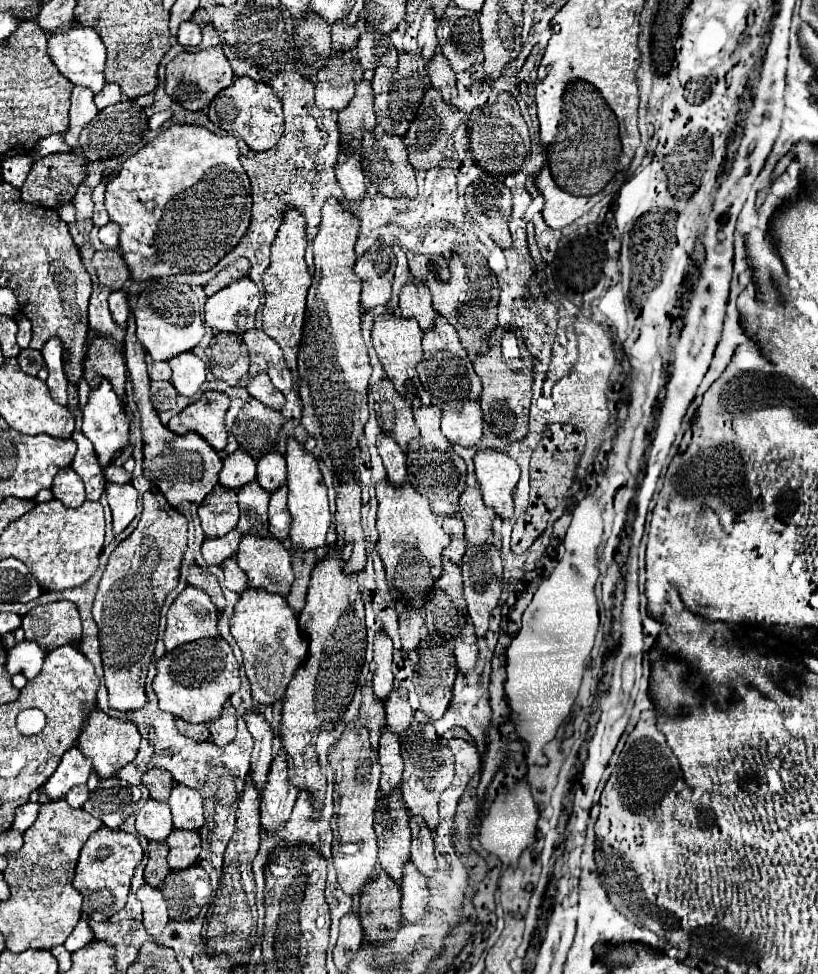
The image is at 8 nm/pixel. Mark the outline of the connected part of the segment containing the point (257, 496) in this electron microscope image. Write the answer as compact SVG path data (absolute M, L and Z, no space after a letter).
M251 482L249 486L243 486L237 490L239 494L239 532L251 534L259 538L269 536L269 524L267 524L267 506L269 506L269 492L261 490L257 482Z

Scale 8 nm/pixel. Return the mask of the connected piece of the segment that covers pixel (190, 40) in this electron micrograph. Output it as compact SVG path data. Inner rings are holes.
M193 20L183 22L183 24L179 26L177 40L179 40L179 44L189 46L189 48L199 46L199 42L201 42L201 30L199 30L199 26L197 26Z

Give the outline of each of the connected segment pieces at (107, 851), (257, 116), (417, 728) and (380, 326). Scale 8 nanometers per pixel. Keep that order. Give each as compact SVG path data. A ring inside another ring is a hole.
M101 826L93 836L89 836L85 846L81 848L73 876L73 886L83 894L83 914L97 922L109 920L113 914L117 914L127 902L131 878L141 860L143 850L135 834Z
M247 76L237 78L229 88L221 90L209 104L207 116L217 128L229 134L241 136L253 152L271 150L283 134L283 108L281 108L279 98L271 92L267 84L255 82Z
M413 722L411 730L407 730L407 734L401 736L401 756L405 760L405 772L401 784L405 806L411 812L411 816L421 816L427 828L435 830L439 826L439 814L437 814L439 796L445 788L449 788L453 780L453 754L437 736L433 724L421 726Z
M391 314L377 316L371 336L373 336L373 348L379 356L379 362L381 362L383 370L387 372L387 378L393 382L395 390L399 390L399 394L403 398L407 398L407 402L411 402L411 408L417 414L421 410L421 404L425 404L425 400L423 400L425 390L423 390L419 374L417 374L417 366L423 358L423 350L421 350L423 332L421 332L417 320L415 318L409 318L409 320L395 318Z

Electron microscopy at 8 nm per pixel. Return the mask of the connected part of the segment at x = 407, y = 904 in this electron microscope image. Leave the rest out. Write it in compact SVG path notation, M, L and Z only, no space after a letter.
M409 862L405 866L405 878L401 882L401 914L403 920L417 924L423 920L427 904L429 904L429 890L427 878Z

